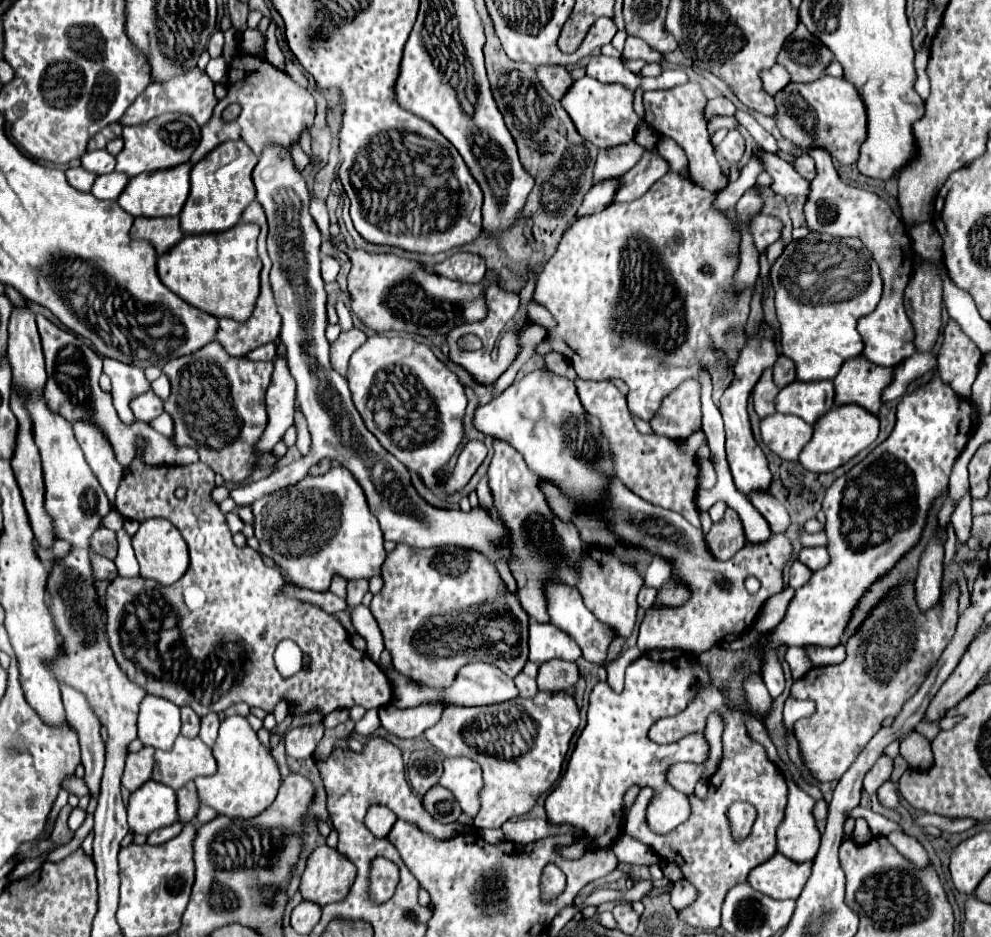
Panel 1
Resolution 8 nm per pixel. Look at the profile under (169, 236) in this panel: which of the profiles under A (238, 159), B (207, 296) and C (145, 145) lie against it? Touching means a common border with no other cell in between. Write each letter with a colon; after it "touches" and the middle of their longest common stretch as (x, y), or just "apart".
A: touches (180, 225)
B: touches (172, 246)
C: apart

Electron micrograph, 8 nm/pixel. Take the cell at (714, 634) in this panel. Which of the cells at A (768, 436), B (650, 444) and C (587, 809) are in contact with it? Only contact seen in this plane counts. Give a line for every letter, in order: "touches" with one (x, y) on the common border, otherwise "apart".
A: apart
B: touches (656, 504)
C: touches (671, 648)

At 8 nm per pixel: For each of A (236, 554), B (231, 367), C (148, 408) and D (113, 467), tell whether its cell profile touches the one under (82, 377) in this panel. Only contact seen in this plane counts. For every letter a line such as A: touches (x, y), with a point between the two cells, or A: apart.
A: touches (153, 464)
B: touches (187, 445)
C: touches (142, 420)
D: touches (103, 439)

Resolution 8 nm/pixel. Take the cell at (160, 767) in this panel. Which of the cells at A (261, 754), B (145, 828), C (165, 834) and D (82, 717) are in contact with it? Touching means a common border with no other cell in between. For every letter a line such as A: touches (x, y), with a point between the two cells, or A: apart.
A: touches (215, 763)
B: touches (164, 784)
C: apart
D: apart

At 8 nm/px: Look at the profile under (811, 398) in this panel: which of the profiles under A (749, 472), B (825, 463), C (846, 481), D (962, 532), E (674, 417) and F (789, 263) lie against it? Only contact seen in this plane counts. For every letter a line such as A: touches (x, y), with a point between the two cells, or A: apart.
A: apart
B: touches (822, 415)
C: apart
D: apart
E: apart
F: touches (813, 381)

